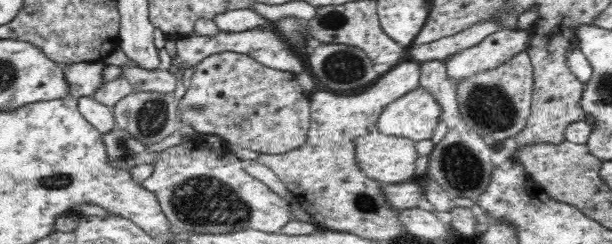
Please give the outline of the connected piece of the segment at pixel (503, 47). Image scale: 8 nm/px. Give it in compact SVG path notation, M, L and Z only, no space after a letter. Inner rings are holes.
M500 29L482 42L452 54L444 61L447 77L460 86L476 74L498 68L513 56L524 52L530 40L529 30Z

